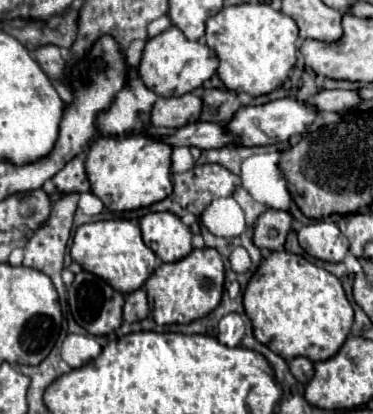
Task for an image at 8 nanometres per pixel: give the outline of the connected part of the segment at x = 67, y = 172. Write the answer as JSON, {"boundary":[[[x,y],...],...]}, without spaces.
{"boundary":[[[72,158],[54,178],[52,182],[56,184],[56,188],[60,192],[86,192],[90,190],[90,182],[86,176],[86,168],[84,168],[84,160],[80,158]]]}

